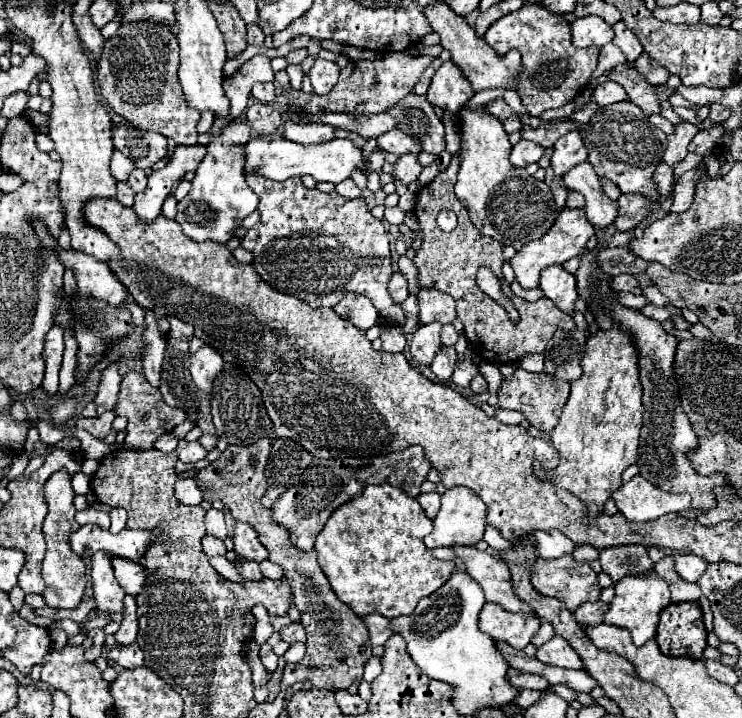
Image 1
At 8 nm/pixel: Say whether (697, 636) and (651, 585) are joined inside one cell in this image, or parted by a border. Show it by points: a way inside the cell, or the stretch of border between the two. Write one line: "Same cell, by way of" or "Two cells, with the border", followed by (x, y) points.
Two cells, with the border (655, 638), (661, 613), (671, 603)

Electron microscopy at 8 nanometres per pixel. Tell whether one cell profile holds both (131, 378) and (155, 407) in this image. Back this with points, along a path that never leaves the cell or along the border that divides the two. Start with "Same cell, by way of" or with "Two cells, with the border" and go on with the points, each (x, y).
Same cell, by way of (138, 398)

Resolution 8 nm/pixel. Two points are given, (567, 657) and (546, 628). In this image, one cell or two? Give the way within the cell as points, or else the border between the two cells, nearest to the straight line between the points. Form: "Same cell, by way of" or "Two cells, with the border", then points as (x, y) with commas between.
Two cells, with the border (538, 648), (541, 647), (541, 645), (547, 643), (547, 641), (553, 639), (553, 637), (555, 637), (556, 634)

